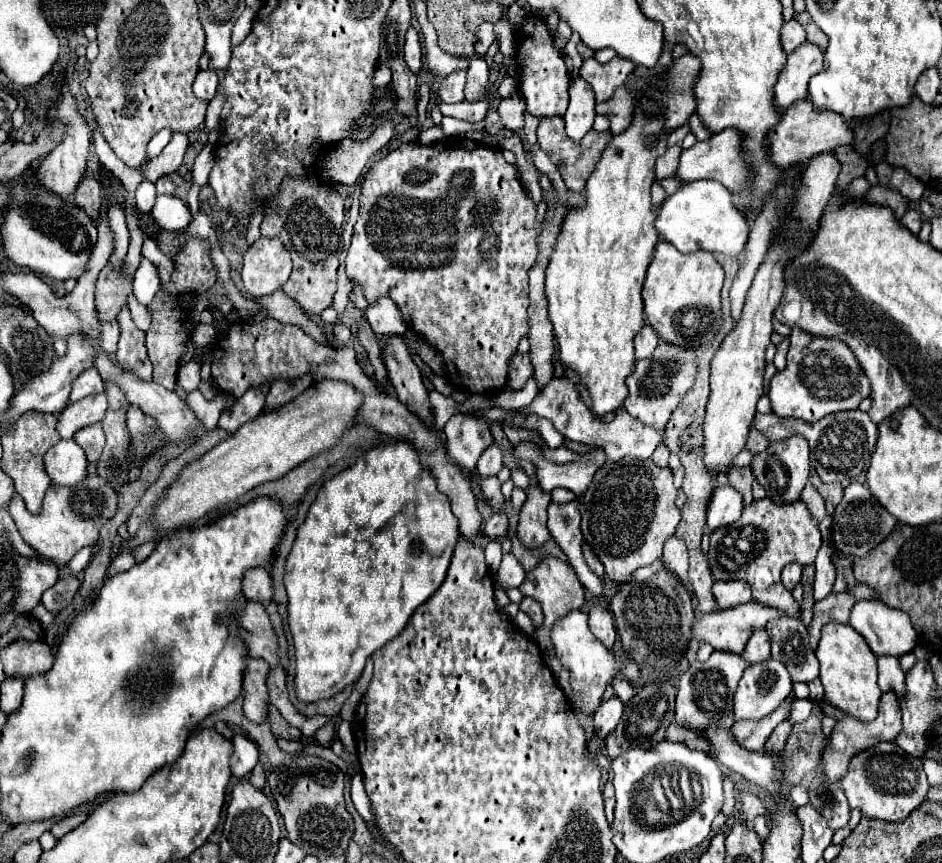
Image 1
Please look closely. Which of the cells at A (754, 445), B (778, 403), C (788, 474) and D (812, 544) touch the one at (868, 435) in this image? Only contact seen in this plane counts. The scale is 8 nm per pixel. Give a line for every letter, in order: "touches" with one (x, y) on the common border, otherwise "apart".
A: touches (761, 433)
B: touches (815, 420)
C: touches (807, 443)
D: apart

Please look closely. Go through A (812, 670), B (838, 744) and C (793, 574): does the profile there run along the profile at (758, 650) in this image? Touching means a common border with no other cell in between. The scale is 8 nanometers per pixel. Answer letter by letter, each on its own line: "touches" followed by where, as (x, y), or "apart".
A: touches (769, 642)
B: apart
C: apart

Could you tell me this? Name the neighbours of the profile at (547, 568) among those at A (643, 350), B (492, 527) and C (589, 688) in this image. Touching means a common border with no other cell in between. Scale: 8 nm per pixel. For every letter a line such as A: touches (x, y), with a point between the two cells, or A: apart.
A: apart
B: apart
C: touches (549, 634)

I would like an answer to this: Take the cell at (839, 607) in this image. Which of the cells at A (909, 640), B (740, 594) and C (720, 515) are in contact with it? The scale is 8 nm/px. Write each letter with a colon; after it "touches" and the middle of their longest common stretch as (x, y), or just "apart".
A: touches (851, 612)
B: apart
C: apart

